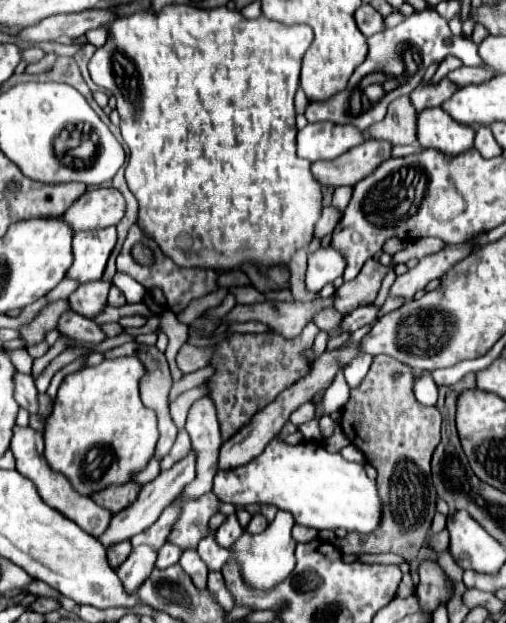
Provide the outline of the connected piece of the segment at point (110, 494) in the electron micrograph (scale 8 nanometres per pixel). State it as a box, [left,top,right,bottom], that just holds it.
[92,482,142,514]

